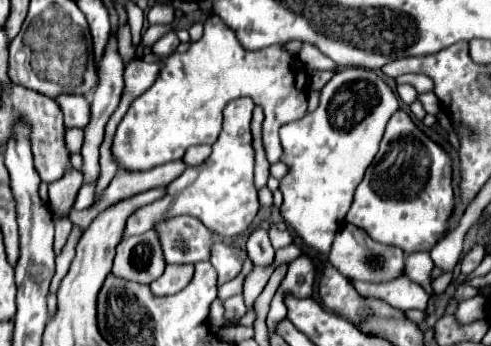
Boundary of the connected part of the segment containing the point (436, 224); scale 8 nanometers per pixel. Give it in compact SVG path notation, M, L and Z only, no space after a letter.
M399 109L387 123L379 153L357 185L347 221L367 231L379 243L395 245L405 253L431 251L447 233L455 209L451 157L431 141L411 117Z

